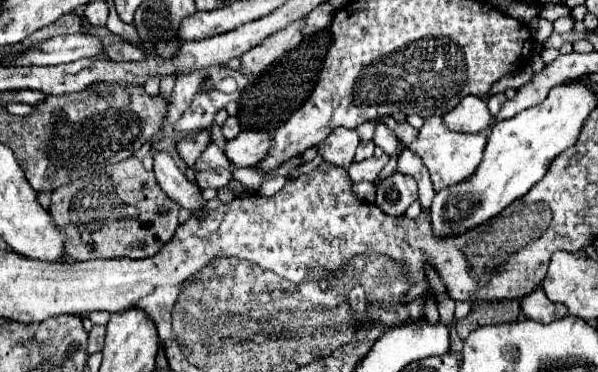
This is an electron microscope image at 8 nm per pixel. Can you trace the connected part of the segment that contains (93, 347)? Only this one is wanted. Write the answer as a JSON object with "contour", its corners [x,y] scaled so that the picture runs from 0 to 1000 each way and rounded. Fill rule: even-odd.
{"contour":[[[157,879],[147,901],[147,954],[164,949],[174,933],[174,906],[177,906],[177,879]]]}

